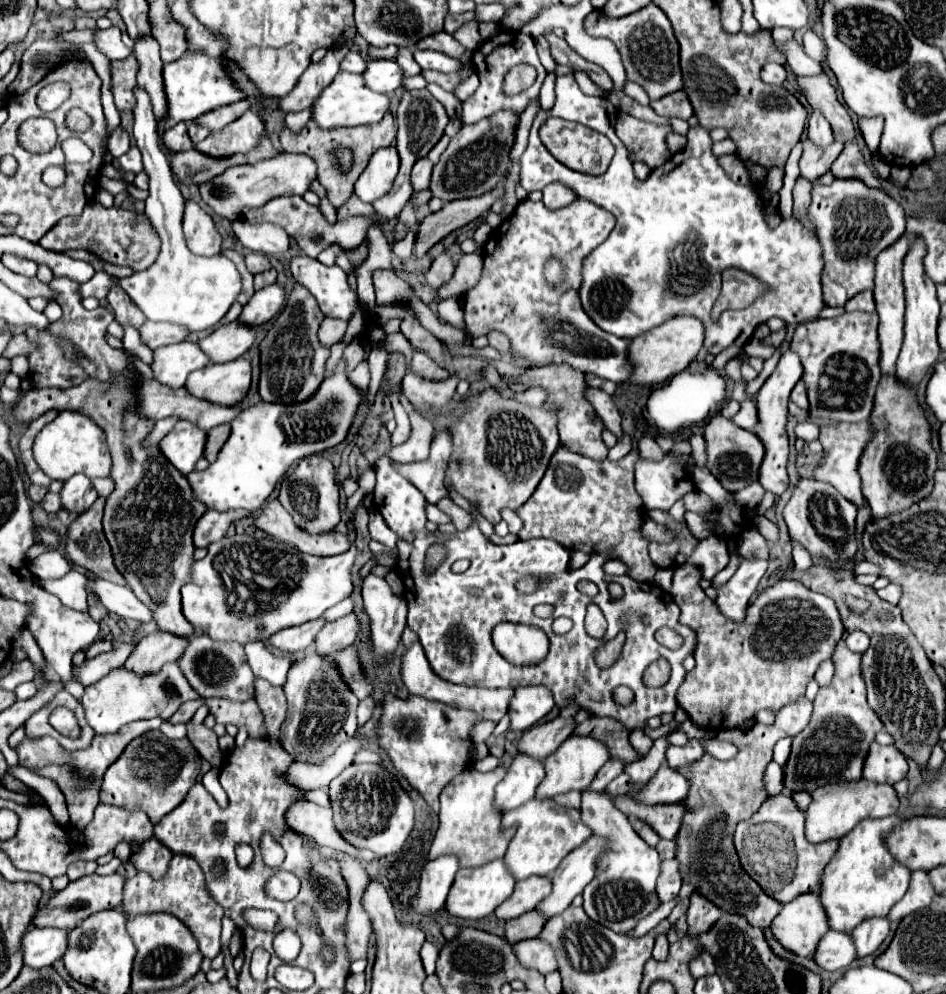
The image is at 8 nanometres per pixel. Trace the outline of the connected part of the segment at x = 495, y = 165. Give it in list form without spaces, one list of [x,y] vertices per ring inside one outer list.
[[[497,112],[477,124],[463,126],[449,142],[439,162],[433,166],[429,190],[443,202],[481,196],[495,188],[503,180],[503,172],[509,166],[509,150],[515,138],[515,116],[513,112]]]

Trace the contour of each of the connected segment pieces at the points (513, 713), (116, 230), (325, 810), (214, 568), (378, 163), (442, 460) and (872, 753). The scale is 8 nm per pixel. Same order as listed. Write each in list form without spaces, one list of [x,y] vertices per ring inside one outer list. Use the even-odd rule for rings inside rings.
[[[527,686],[527,688],[515,688],[511,700],[509,700],[509,730],[523,732],[531,728],[535,722],[539,722],[551,708],[555,706],[551,694],[547,688],[541,686]]]
[[[91,200],[81,216],[65,216],[61,218],[53,230],[49,230],[39,244],[49,250],[65,252],[65,250],[89,250],[111,264],[129,264],[133,270],[145,270],[149,268],[161,248],[161,240],[155,234],[153,226],[149,224],[149,218],[145,214],[135,214],[119,208],[103,208],[97,200]]]
[[[315,789],[305,792],[305,800],[297,800],[287,810],[287,824],[297,832],[305,832],[321,844],[333,844],[335,838],[343,838],[337,834],[337,828],[331,824],[331,806],[327,790]]]
[[[247,534],[225,536],[209,546],[209,552],[203,560],[197,560],[193,564],[191,582],[187,582],[181,588],[185,618],[203,634],[219,642],[247,644],[253,640],[267,640],[271,634],[283,628],[299,626],[309,620],[321,618],[321,614],[327,608],[347,598],[353,592],[353,582],[351,582],[353,562],[355,562],[355,546],[351,546],[351,550],[345,554],[333,558],[321,558],[299,552],[291,544],[277,542],[269,536],[263,538]]]
[[[389,146],[389,148],[377,150],[371,156],[369,166],[365,168],[365,172],[359,176],[359,180],[355,184],[355,194],[363,202],[377,200],[379,196],[389,192],[389,186],[393,184],[397,172],[399,172],[397,148]]]
[[[439,432],[431,444],[431,454],[427,460],[413,462],[413,464],[395,462],[393,468],[399,474],[403,474],[409,482],[413,482],[421,490],[421,494],[427,498],[427,502],[437,504],[437,500],[447,496],[443,476],[445,476],[445,464],[449,460],[449,452],[451,452],[449,434]]]
[[[871,744],[863,764],[863,778],[881,784],[895,784],[907,776],[907,758],[893,746]]]

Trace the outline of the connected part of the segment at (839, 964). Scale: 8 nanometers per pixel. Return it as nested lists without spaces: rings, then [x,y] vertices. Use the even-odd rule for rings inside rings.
[[[829,930],[819,946],[813,952],[815,964],[819,964],[823,970],[843,970],[855,960],[855,948],[853,948],[853,938],[849,934],[833,932]]]

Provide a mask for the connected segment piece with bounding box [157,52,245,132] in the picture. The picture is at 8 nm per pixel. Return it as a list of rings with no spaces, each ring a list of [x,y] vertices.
[[[187,52],[181,60],[175,60],[175,62],[163,66],[163,88],[165,88],[165,98],[167,98],[167,112],[157,124],[159,132],[165,132],[179,122],[191,122],[197,116],[209,112],[213,108],[219,108],[219,106],[245,98],[243,92],[237,90],[237,86],[225,76],[221,56],[211,58],[211,56],[191,54],[191,52]]]

